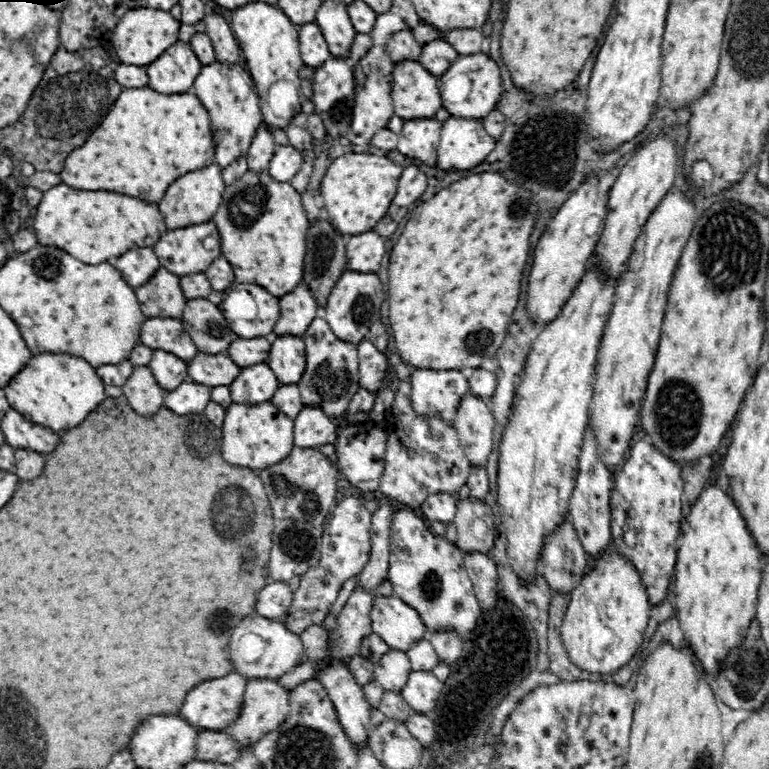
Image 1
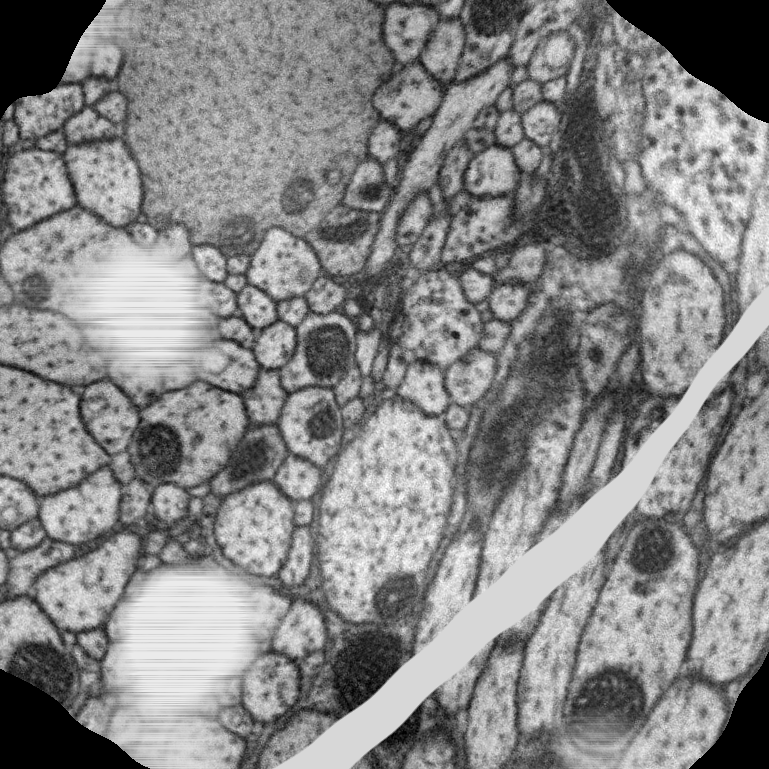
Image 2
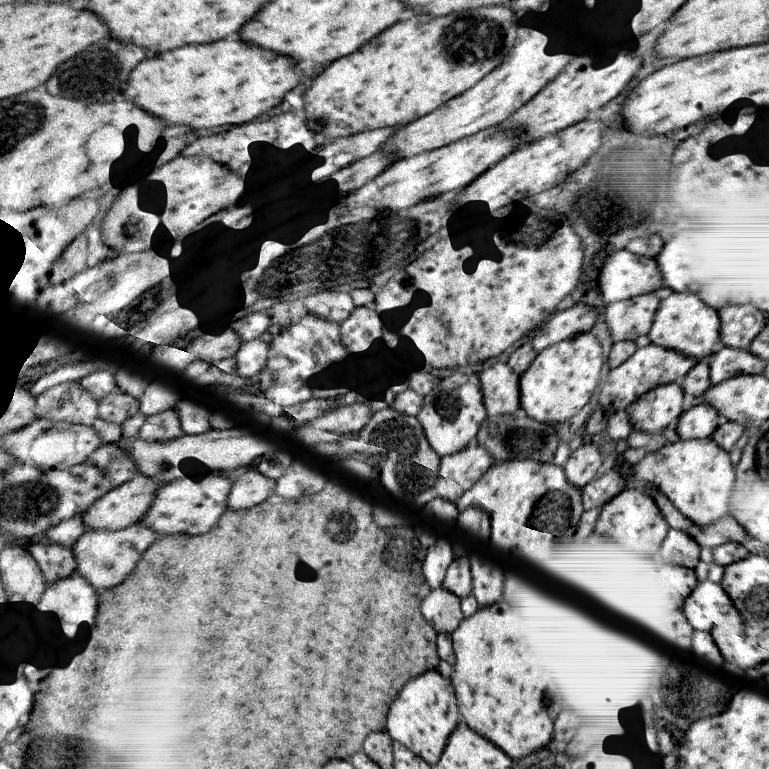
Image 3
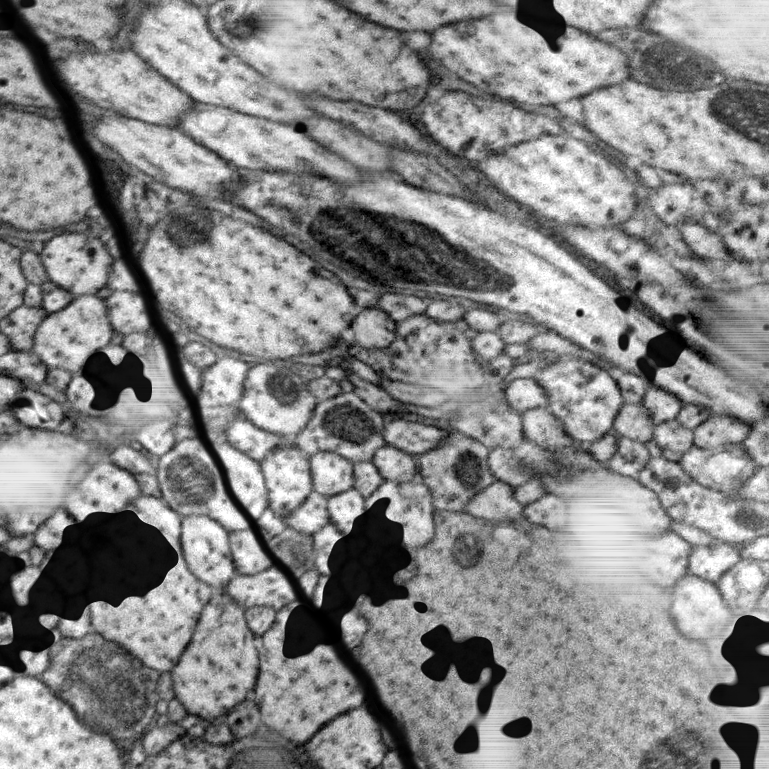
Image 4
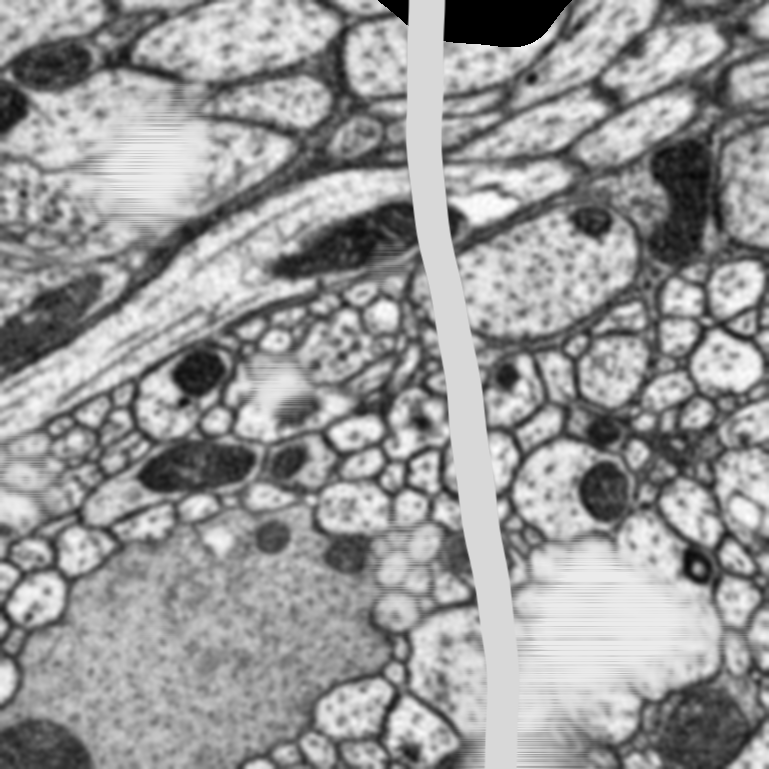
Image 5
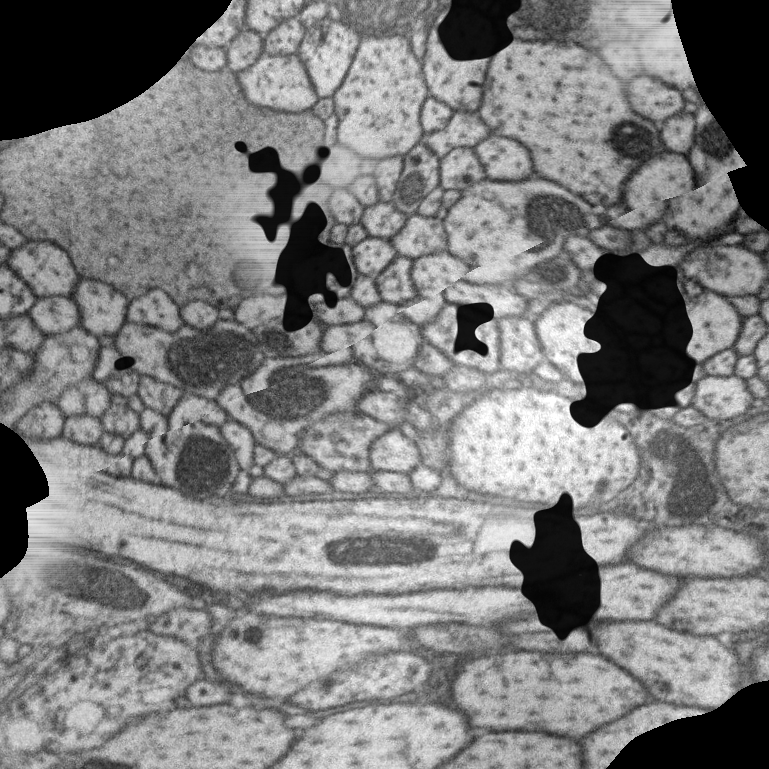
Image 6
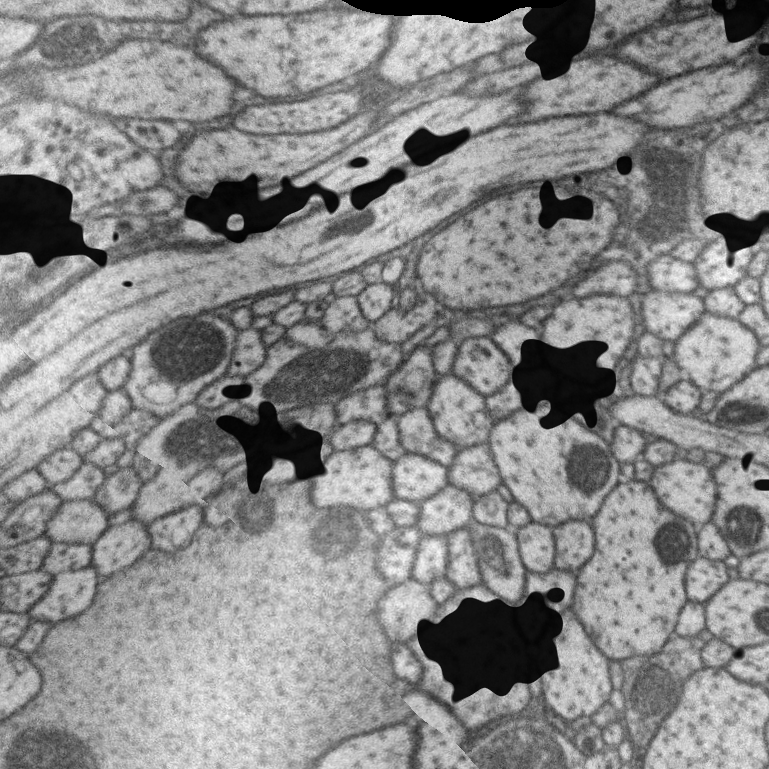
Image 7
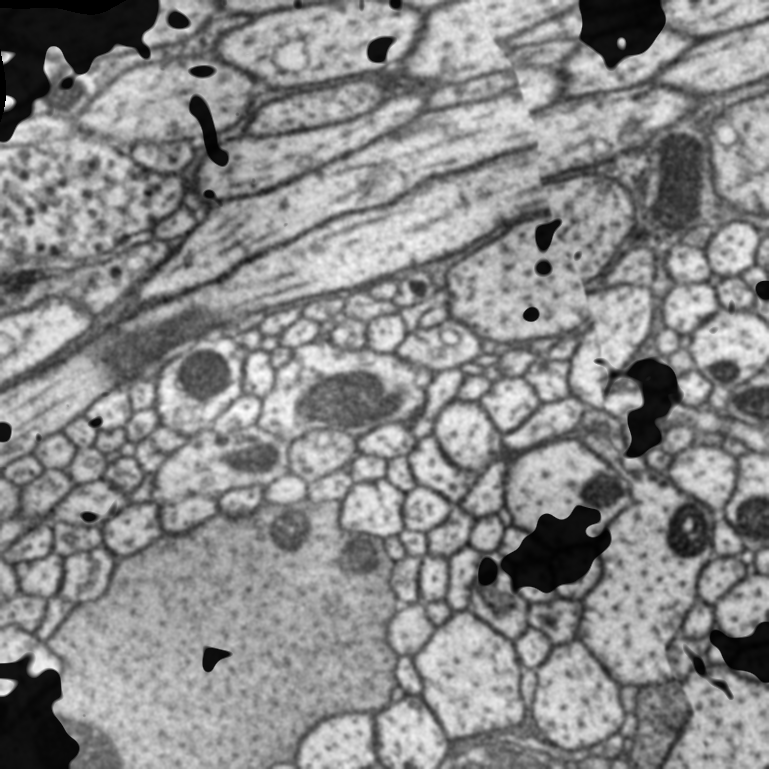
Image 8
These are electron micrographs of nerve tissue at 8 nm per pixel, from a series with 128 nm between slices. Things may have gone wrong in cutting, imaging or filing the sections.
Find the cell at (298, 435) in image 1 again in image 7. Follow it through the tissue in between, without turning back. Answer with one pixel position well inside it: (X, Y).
(352, 435)

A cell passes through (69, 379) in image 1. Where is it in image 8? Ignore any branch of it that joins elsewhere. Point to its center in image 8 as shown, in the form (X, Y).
(347, 744)

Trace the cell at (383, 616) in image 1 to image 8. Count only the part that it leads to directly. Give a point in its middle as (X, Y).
(196, 389)

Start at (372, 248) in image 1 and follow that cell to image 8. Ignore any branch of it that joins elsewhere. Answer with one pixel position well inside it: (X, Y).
(552, 379)

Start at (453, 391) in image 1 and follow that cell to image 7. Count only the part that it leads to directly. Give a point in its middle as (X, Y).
(376, 301)

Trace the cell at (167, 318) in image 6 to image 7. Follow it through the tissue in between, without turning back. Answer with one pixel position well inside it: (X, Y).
(180, 530)

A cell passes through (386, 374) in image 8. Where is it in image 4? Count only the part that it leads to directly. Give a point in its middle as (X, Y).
(489, 420)

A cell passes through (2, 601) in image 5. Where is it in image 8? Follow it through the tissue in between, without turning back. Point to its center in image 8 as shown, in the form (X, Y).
(43, 579)

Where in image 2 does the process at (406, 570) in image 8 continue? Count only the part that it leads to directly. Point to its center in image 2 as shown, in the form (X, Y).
(210, 263)

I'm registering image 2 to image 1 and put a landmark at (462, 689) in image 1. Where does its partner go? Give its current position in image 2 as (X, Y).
(573, 141)

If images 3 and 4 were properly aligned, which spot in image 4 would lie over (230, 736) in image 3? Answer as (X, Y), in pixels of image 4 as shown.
(558, 758)

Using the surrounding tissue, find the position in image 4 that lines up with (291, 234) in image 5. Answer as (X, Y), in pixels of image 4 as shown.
(467, 241)

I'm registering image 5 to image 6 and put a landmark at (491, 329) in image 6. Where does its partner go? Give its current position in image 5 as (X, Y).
(541, 390)

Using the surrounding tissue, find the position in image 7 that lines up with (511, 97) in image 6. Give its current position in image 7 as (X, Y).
(601, 608)

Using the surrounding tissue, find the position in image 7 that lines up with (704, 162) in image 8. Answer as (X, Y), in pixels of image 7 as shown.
(701, 180)

